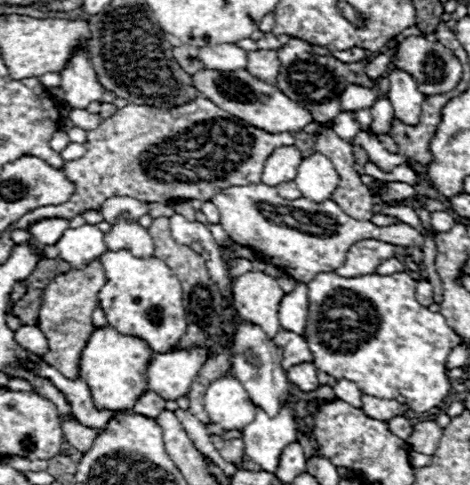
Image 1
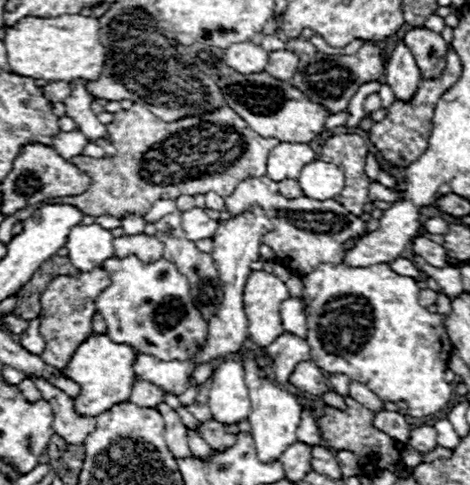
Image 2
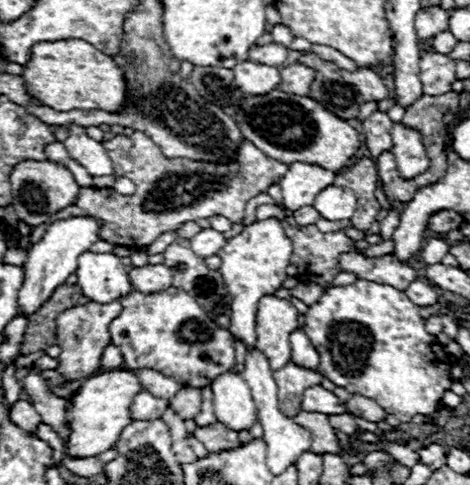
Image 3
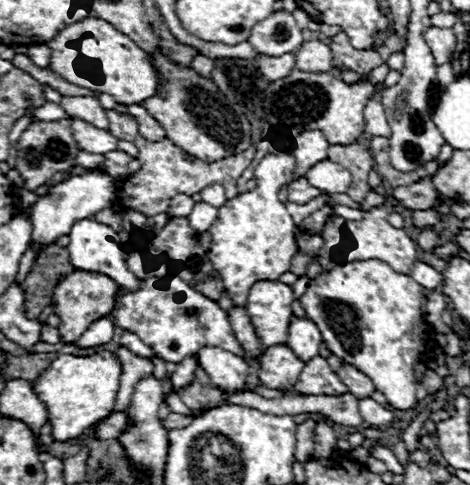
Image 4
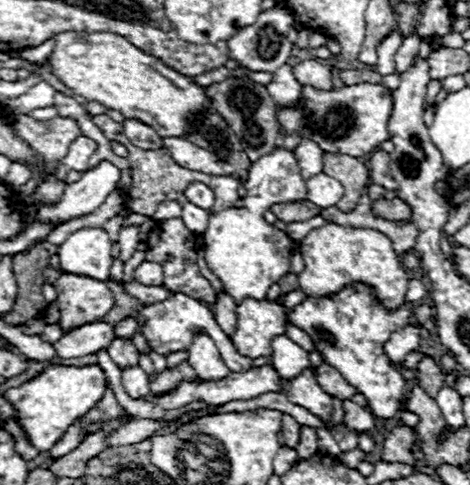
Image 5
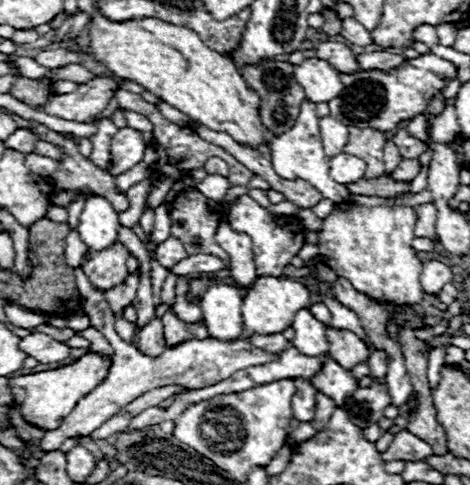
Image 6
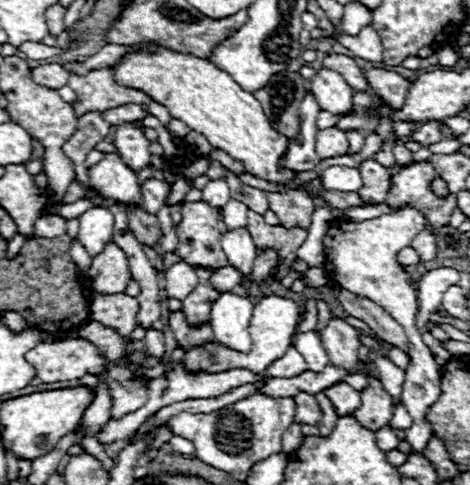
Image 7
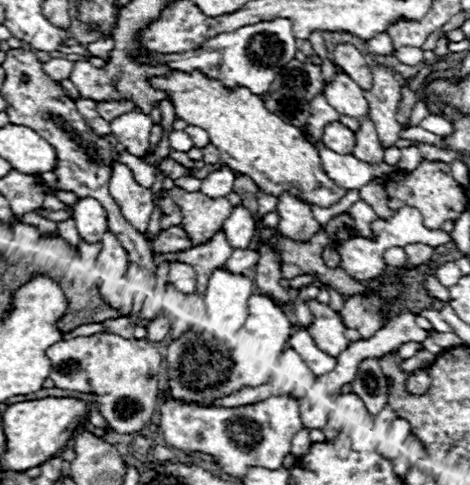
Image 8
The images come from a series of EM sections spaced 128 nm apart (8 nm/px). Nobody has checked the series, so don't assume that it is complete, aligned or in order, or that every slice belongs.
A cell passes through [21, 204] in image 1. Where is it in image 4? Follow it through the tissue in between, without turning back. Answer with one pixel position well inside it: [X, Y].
[47, 148]

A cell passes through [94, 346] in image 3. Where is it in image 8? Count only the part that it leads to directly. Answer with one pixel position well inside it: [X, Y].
[112, 262]

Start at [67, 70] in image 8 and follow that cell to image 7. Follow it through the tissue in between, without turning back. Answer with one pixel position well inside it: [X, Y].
[55, 76]

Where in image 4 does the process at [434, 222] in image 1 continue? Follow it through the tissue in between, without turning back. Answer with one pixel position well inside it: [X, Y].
[426, 241]

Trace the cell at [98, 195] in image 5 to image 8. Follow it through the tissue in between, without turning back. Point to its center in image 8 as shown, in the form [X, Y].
[134, 129]

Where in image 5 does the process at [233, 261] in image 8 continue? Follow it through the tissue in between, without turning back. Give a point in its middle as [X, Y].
[148, 294]

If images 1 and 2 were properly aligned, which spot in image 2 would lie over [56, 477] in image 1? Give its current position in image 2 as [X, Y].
[52, 473]

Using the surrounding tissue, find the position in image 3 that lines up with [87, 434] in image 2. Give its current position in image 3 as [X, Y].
[96, 467]

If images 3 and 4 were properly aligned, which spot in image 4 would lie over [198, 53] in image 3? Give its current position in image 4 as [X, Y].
[202, 33]

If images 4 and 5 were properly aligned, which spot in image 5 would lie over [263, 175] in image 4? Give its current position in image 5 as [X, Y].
[251, 188]

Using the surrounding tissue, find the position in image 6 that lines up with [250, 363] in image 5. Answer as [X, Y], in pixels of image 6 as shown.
[265, 336]

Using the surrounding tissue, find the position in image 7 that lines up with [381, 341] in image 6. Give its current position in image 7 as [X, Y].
[381, 351]

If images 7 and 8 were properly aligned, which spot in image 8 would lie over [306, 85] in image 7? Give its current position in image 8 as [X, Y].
[303, 78]

